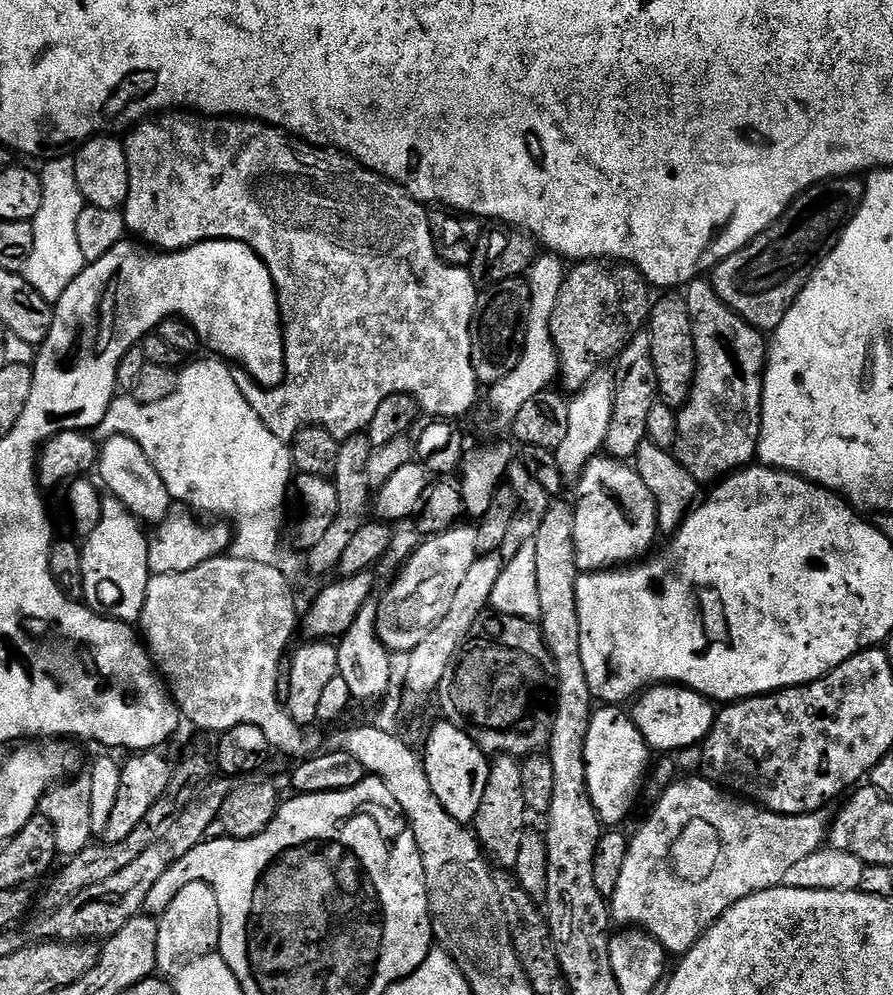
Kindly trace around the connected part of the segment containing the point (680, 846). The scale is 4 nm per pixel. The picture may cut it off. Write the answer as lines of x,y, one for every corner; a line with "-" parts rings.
703,778
695,779
677,779
655,801
656,809
649,814
648,821
637,830
636,837
632,836
628,841
626,862
622,866
621,878
618,879
617,889
614,890
614,894
610,899
610,916
615,923
617,920
620,926
635,926
648,932
665,950
669,953
676,952
675,954
683,954
690,951
704,937
706,930
710,926
714,926
714,922
718,922
718,918
722,918
722,914
726,914
726,910
730,910
730,906
742,902
742,898
752,896
754,893
761,892
767,888
783,885
786,878
786,870
790,870
790,866
802,862
802,858
810,858
810,854
818,851
826,840
826,820
823,820
823,815
820,812
808,812
805,816
780,816
776,812
761,810
751,802
741,802
739,799
725,794
715,784
711,784
709,780

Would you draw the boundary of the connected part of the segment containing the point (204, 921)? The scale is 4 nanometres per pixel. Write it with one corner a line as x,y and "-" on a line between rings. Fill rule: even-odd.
200,881
181,885
172,897
170,906
158,916
157,969
161,973
172,974
189,958
215,953
222,944
220,918
217,895
212,887

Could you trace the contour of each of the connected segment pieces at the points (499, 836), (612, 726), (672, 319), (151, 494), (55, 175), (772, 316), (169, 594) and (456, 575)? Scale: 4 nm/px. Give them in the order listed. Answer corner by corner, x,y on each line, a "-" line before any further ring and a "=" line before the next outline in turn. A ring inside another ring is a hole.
499,755
489,767
486,790
482,803
472,823
472,830
479,841
481,851
499,869
515,869
520,853
520,844
525,838
524,826
528,809
522,791
522,772
519,761
512,756
=
616,706
597,707
592,714
590,729
587,730
586,750
583,751
583,756
586,760
587,792
590,794
595,812
598,813
601,823
608,826
620,825
618,823
630,810
631,794
635,790
636,784
643,781
649,769
652,758
650,747
625,709
623,711
=
664,294
661,300
653,303
646,330
652,343
654,358
654,374
658,374
659,403
670,406
673,410
683,408
692,389
692,379
696,377
696,347
694,346
694,330
690,322
690,310
686,306
683,295
=
114,435
101,443
98,452
98,473
108,486
107,491
127,504
134,517
141,523
155,526
168,516
174,504
173,498
161,475
146,458
145,451
133,439
=
72,158
60,159
49,159
45,163
48,165
39,169
42,182
42,210
38,210
38,214
30,222
34,230
34,250
22,273
24,279
30,282
30,286
34,286
34,290
38,290
38,294
42,294
42,298
46,298
49,302
60,300
62,294
66,294
66,286
70,286
70,282
74,282
74,278
78,278
78,274
86,267
82,250
78,246
78,214
82,214
86,205
82,198
82,190
78,190
76,162
=
841,178
803,192
761,236
712,269
710,279
718,298
759,332
775,332
808,279
840,247
842,234
860,209
865,187
863,179
=
225,554
202,562
202,566
194,566
194,570
186,570
182,574
152,576
148,581
146,602
144,603
144,609
138,621
138,628
142,633
143,639
146,641
146,647
152,657
153,664
156,665
164,683
168,685
168,690
172,694
172,701
179,708
181,717
187,723
189,720
194,727
201,728
204,732
213,732
213,734
219,734
230,730
234,726
242,726
243,724
258,726
258,730
262,730
262,734
266,734
266,742
269,749
276,751
277,748
278,751
285,752
288,756
300,758
305,754
315,753
317,748
315,742
310,737
304,736
305,729
301,725
295,724
290,718
287,707
281,703
276,695
278,670
282,667
283,661
280,659
283,658
284,651
286,651
285,656
289,651
288,639
291,638
292,631
298,628
296,596
292,593
292,584
278,569
279,567
276,564
263,564
262,562
254,562
253,560
239,560
237,556
=
457,526
449,532
429,536
419,541
416,553
404,564
404,569
396,576
396,581
384,592
384,597
376,604
376,637
389,653
407,654
430,634
433,626
450,610
454,593
466,579
470,566
474,566
478,555
476,532
472,528

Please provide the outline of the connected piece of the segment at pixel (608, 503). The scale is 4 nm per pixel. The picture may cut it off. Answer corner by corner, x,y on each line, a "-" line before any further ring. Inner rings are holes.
601,454
588,463
578,487
580,501
574,504
574,550
581,573
612,570
639,561
658,537
658,529
656,504
635,467

